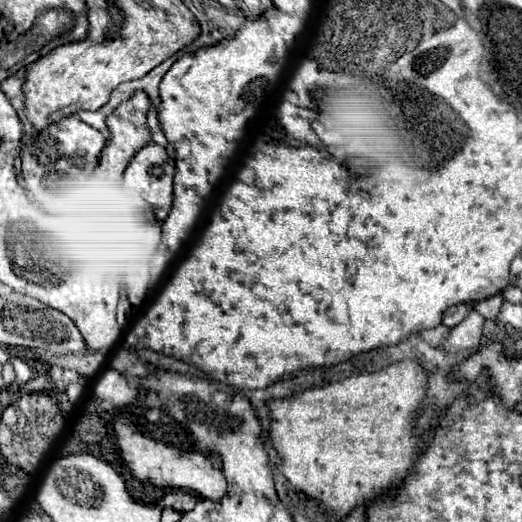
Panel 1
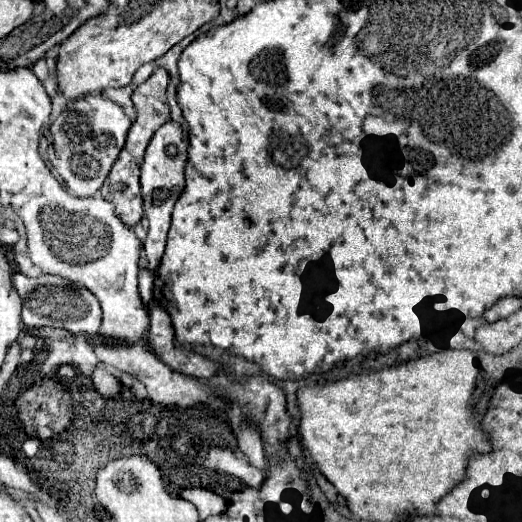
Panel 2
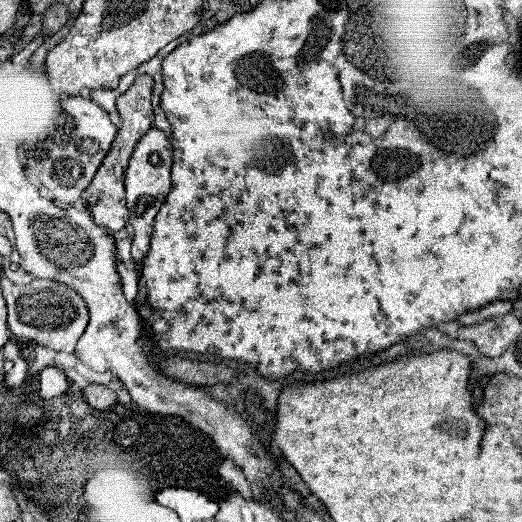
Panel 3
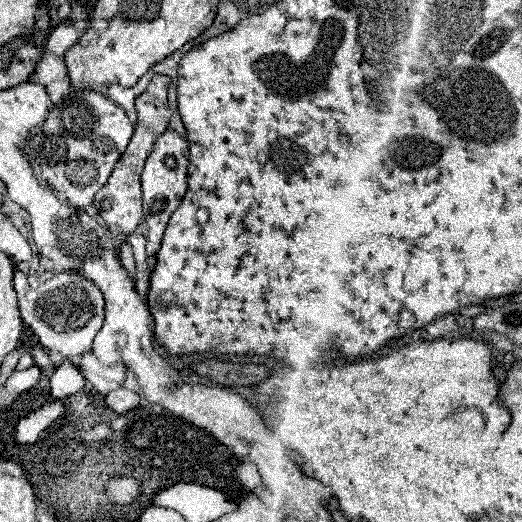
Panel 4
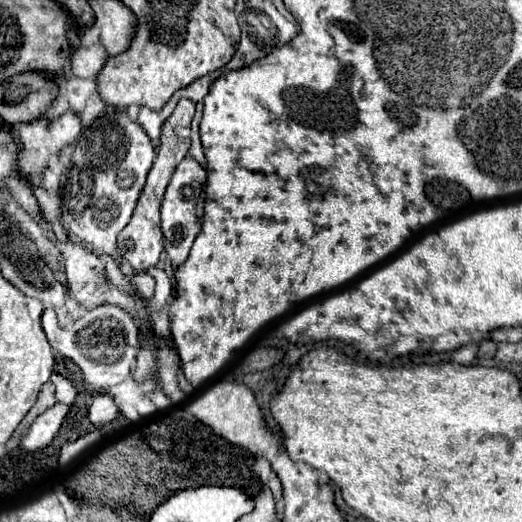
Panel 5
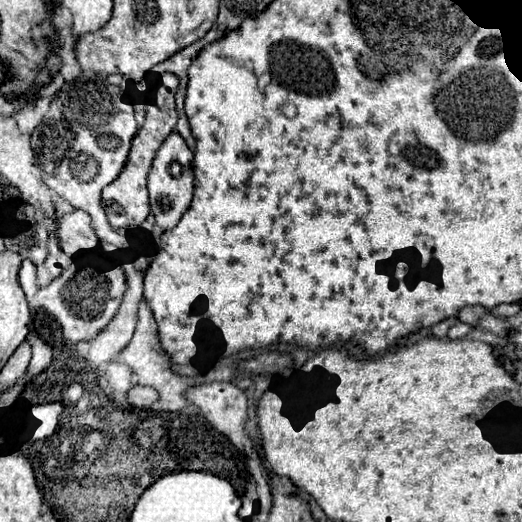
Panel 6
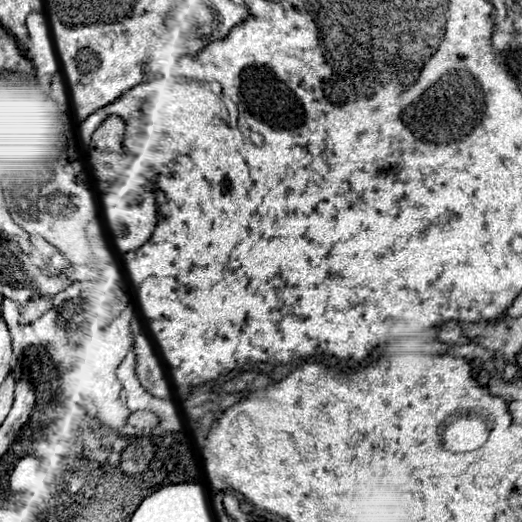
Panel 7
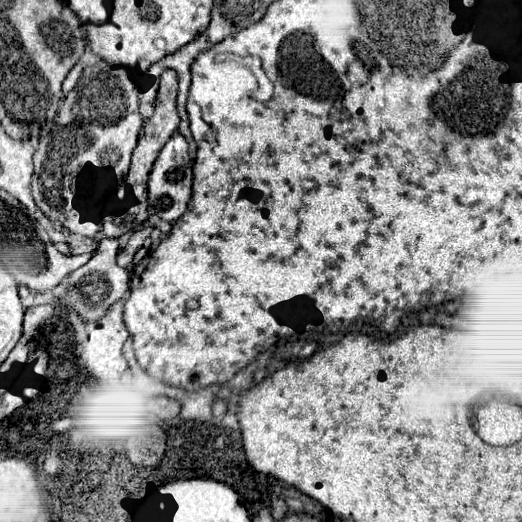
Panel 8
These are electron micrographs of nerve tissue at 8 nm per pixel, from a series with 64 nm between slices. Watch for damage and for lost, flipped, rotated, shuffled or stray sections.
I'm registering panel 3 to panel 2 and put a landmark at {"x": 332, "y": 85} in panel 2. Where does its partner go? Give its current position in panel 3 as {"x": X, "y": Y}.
{"x": 315, "y": 90}

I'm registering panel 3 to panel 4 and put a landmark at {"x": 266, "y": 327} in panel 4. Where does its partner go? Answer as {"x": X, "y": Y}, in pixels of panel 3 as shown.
{"x": 253, "y": 327}

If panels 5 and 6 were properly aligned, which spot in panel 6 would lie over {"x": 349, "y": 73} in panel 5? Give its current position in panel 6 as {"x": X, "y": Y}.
{"x": 329, "y": 25}

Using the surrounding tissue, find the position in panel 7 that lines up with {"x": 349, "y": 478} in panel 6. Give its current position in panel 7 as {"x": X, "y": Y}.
{"x": 334, "y": 507}

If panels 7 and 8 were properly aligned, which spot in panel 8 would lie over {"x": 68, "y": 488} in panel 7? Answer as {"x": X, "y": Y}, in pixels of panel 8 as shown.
{"x": 73, "y": 458}

